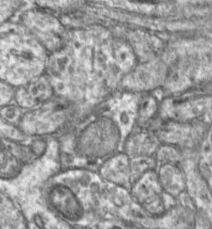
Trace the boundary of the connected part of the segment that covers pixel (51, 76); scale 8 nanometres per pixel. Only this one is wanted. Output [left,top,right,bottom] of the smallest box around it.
[45,25,120,128]

